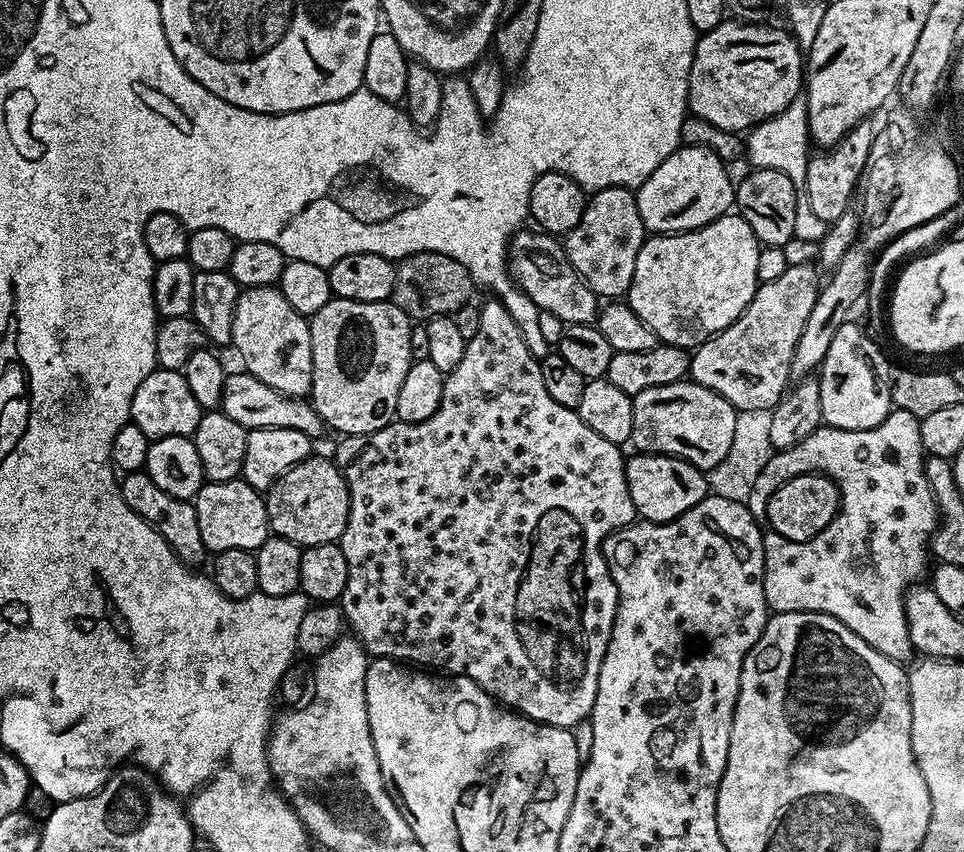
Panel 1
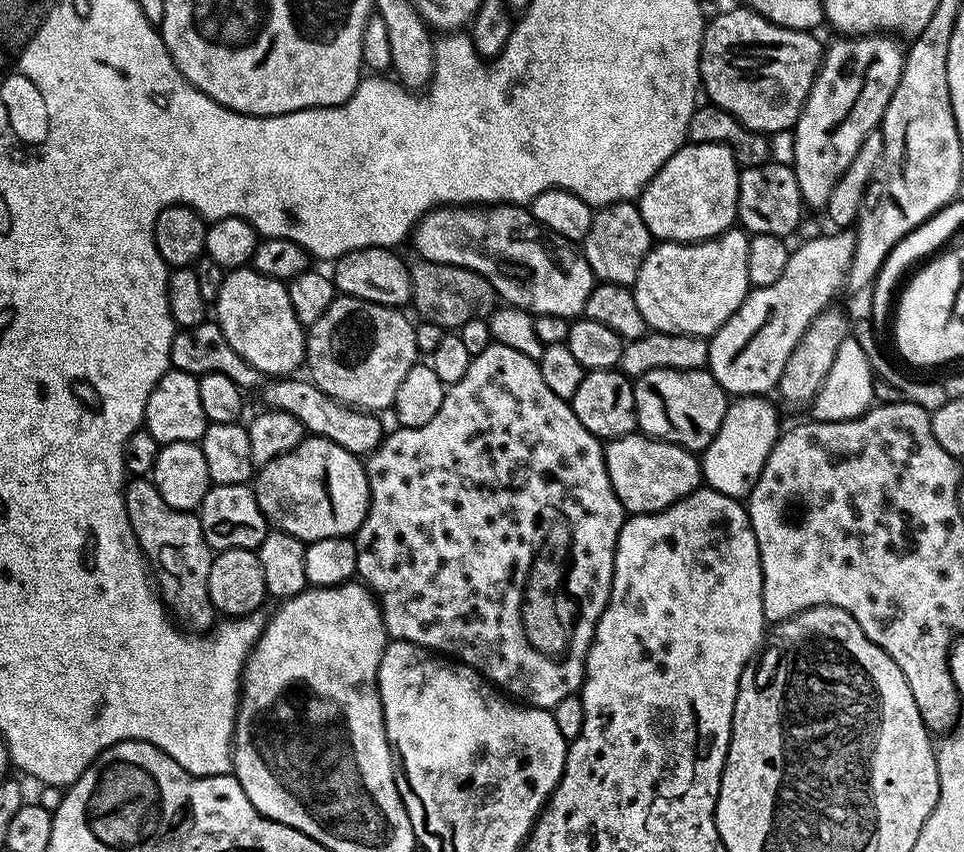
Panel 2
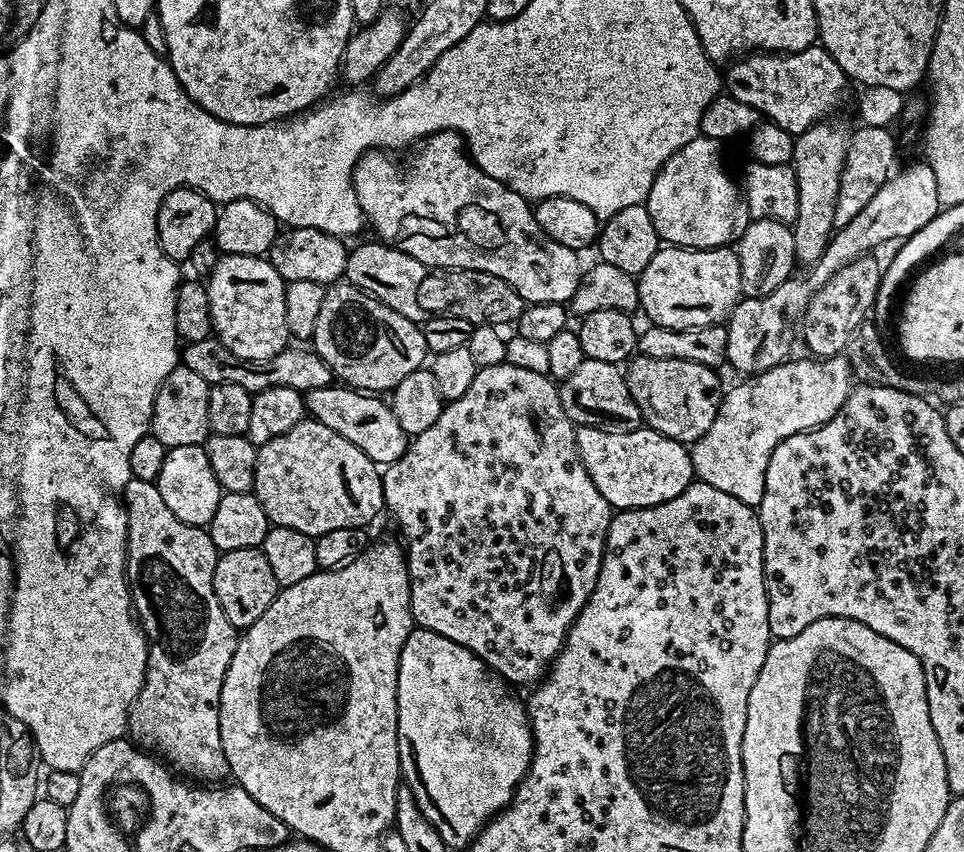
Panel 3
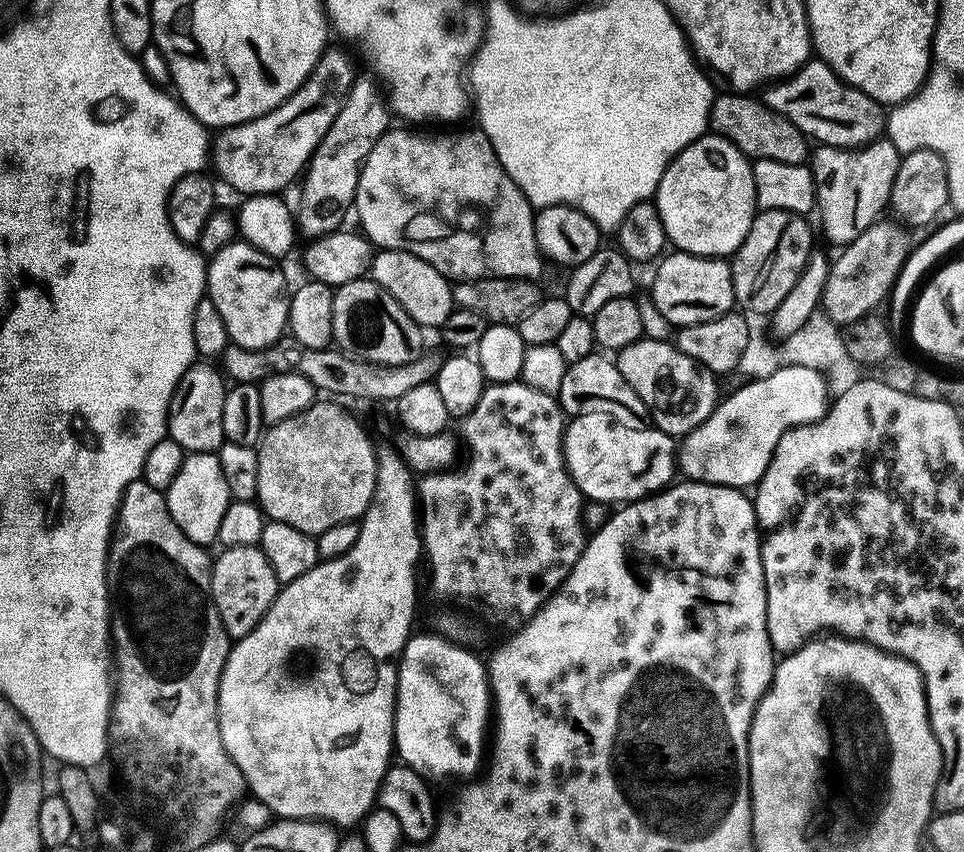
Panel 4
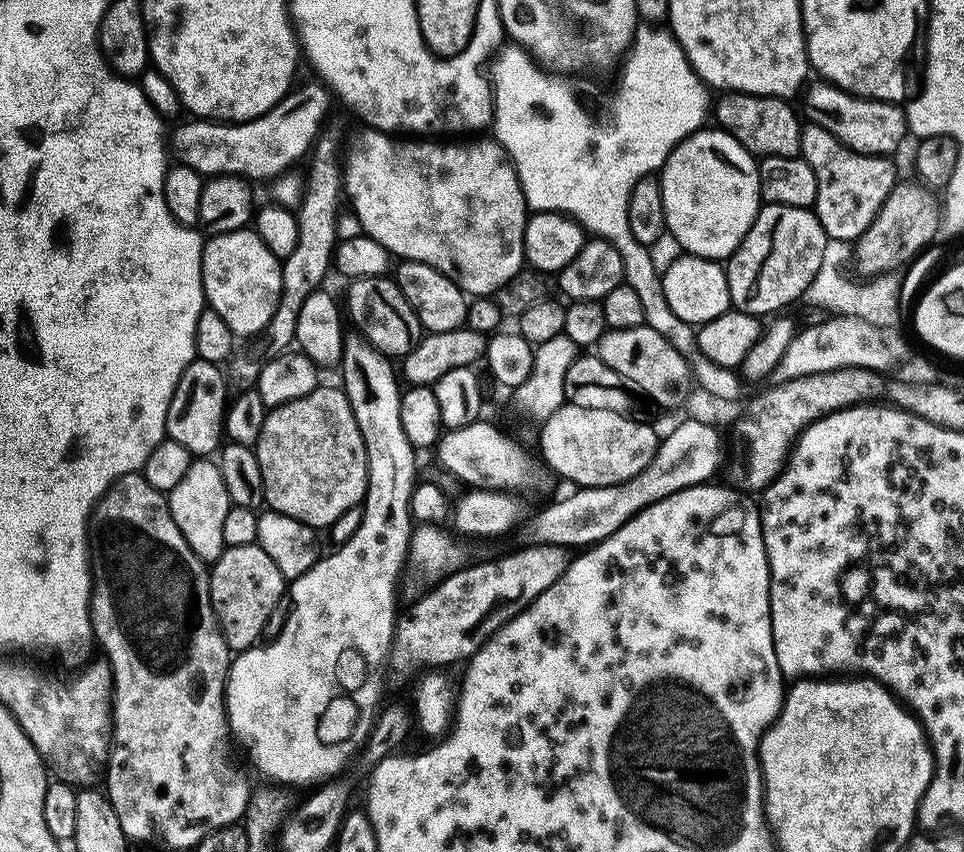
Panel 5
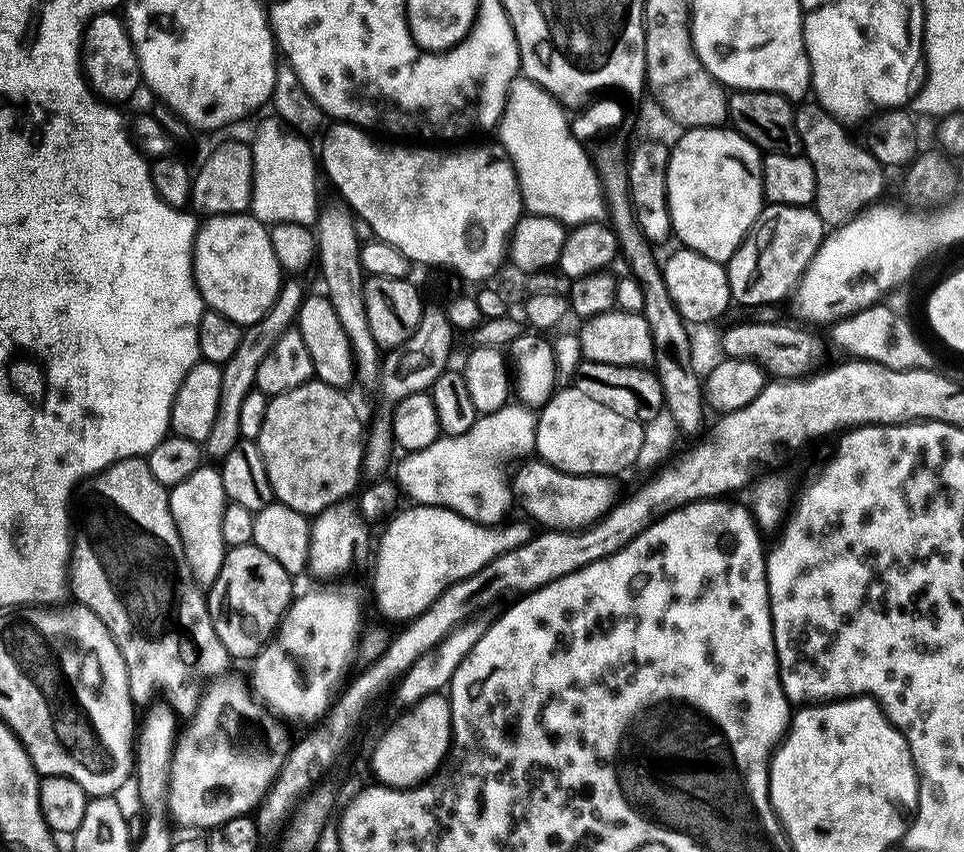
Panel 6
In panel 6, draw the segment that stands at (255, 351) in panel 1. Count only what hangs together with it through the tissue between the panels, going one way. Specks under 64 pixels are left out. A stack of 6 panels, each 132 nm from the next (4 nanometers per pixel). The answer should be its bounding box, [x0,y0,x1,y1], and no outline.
[192,212,282,326]

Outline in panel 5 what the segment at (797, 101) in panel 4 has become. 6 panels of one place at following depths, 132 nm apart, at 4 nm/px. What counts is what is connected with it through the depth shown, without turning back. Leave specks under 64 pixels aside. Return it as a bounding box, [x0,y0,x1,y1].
[808,82,906,156]

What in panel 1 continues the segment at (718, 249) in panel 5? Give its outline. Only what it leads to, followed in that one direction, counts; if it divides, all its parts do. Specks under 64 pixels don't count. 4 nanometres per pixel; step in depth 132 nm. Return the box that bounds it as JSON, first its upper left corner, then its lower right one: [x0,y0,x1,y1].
[635,148,734,234]

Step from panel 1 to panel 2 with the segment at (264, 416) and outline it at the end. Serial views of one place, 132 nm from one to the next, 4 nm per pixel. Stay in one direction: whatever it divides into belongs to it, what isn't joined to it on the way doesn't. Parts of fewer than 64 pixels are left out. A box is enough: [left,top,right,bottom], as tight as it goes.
[258,378,386,458]

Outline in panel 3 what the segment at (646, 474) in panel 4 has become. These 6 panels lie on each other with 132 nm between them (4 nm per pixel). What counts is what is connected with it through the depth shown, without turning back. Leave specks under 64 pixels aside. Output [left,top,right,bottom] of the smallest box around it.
[576,426,693,510]

